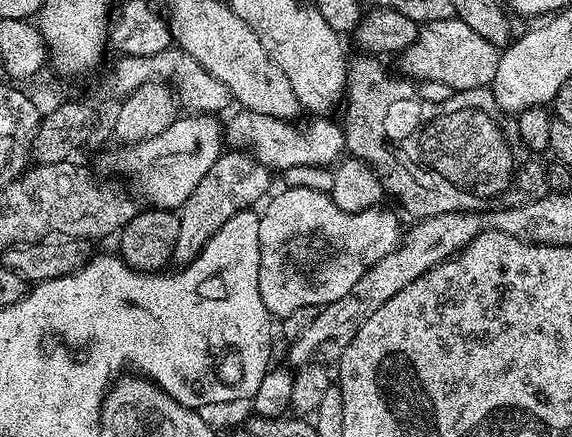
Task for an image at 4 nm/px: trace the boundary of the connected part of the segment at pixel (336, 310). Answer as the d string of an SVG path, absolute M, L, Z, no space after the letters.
M480 212L473 213L471 216L464 214L438 214L429 218L419 219L415 223L416 227L412 231L403 235L402 241L395 250L390 251L378 264L374 264L364 272L362 280L342 296L342 300L334 300L334 304L319 307L314 324L302 332L289 346L288 358L293 362L293 367L304 368L313 360L311 358L321 358L324 362L339 363L342 352L358 336L358 328L390 300L390 296L398 296L406 284L414 284L418 276L430 272L439 262L444 262L452 258L459 250L467 248L473 238L478 237L480 231L485 229L485 215Z

